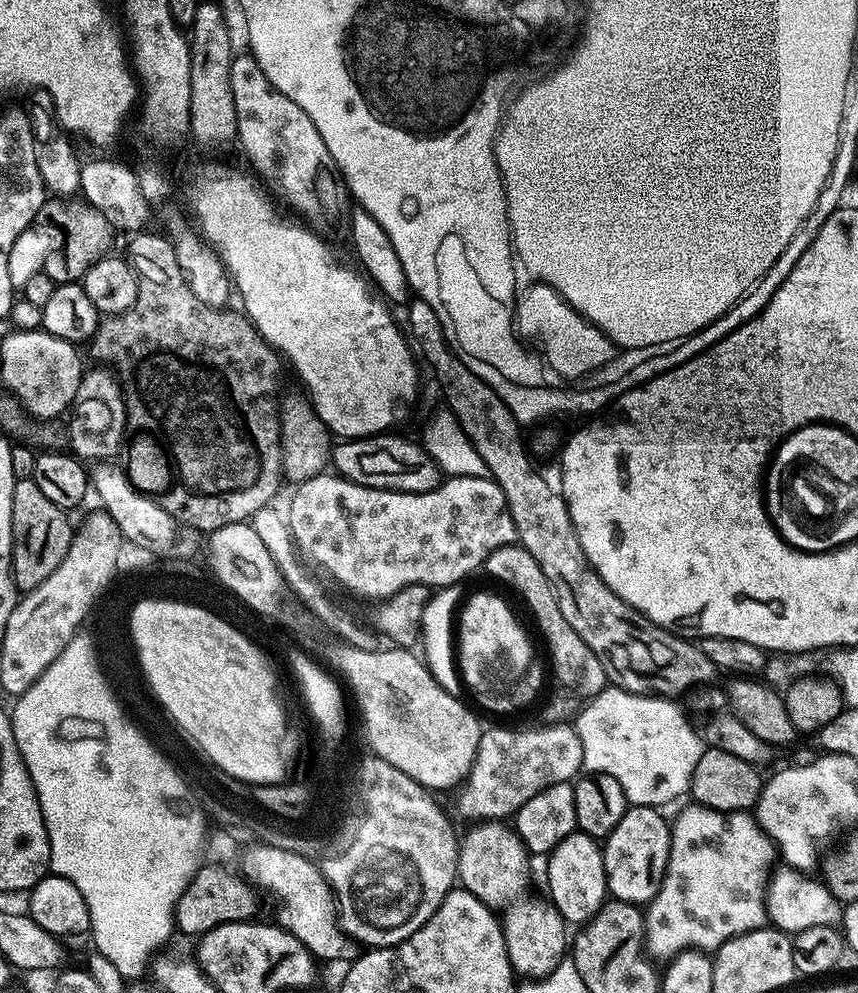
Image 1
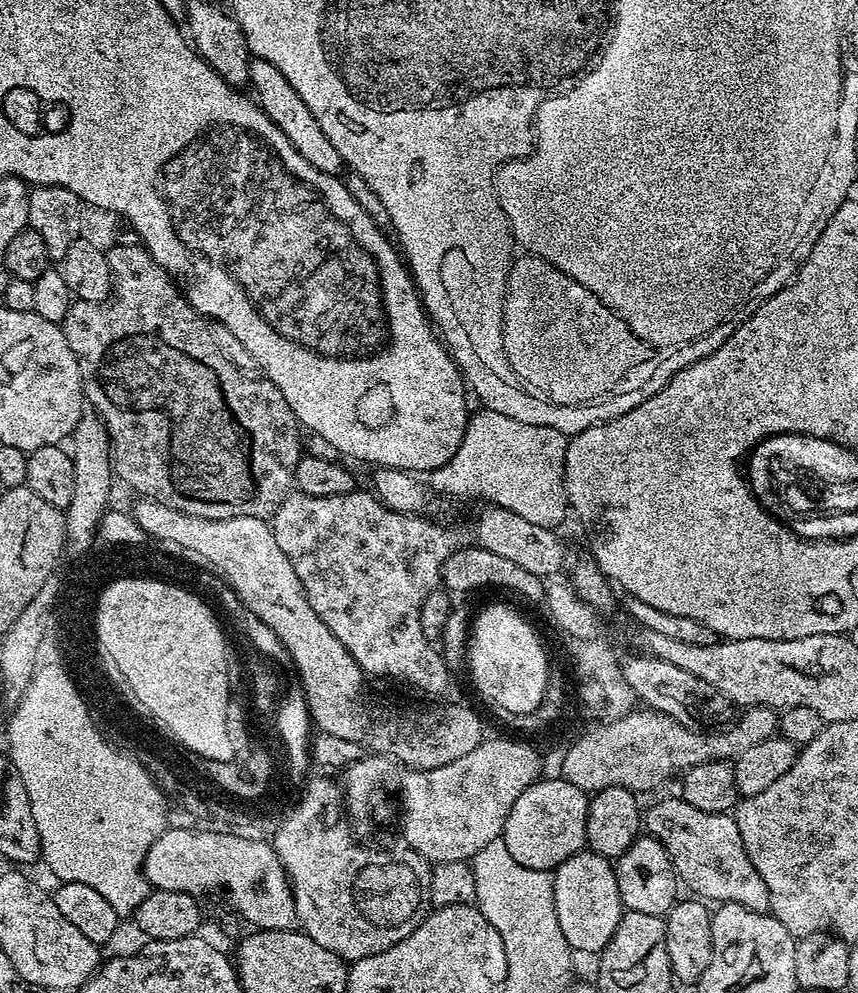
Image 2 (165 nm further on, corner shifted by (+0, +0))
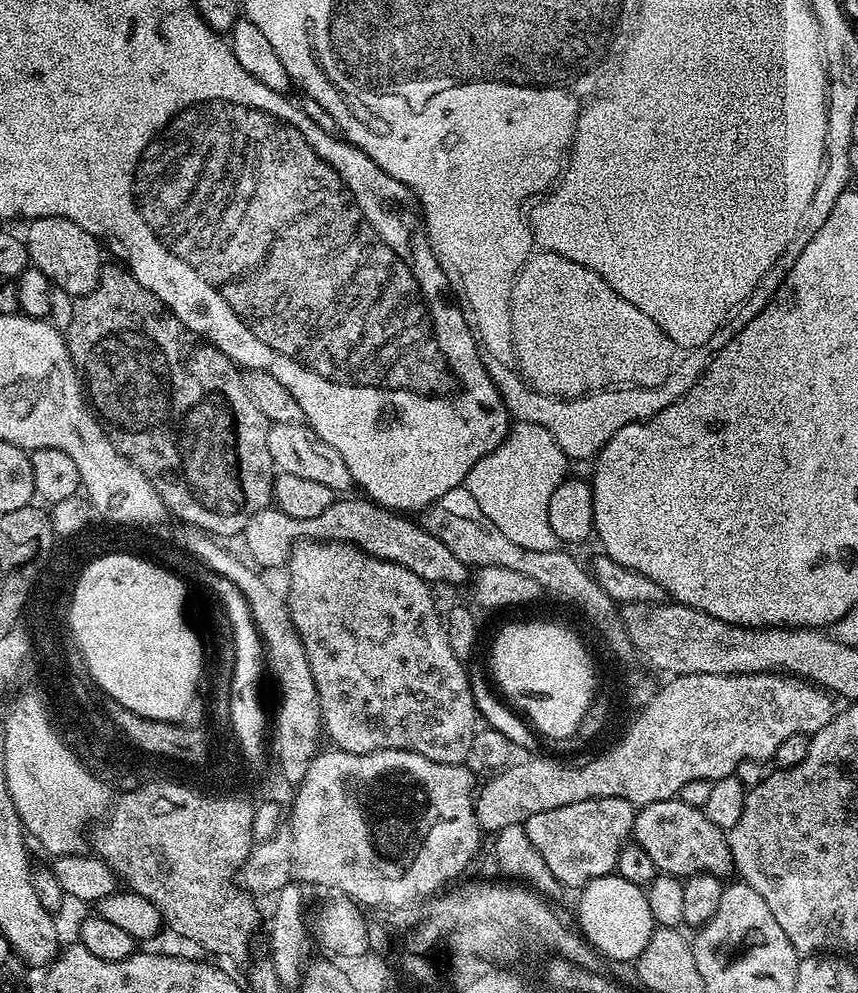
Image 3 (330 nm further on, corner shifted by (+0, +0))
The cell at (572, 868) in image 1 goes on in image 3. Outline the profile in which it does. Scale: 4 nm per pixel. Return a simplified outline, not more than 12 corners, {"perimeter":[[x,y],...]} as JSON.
{"perimeter":[[618,874],[579,889],[576,916],[604,956],[635,962],[658,925]]}

